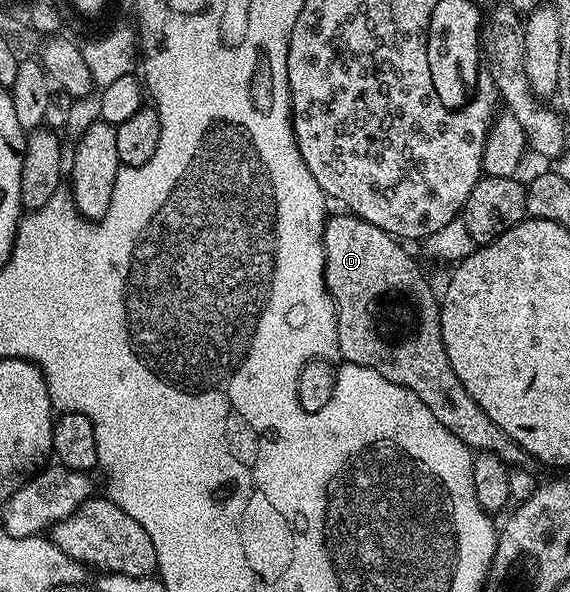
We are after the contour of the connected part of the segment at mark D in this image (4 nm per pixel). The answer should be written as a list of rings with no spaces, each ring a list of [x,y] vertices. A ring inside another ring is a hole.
[[[347,211],[340,212],[337,217],[329,216],[324,222],[324,282],[328,288],[328,293],[332,297],[332,302],[336,304],[336,312],[338,314],[336,326],[338,327],[340,357],[349,365],[370,367],[374,371],[378,371],[378,375],[390,379],[390,383],[398,383],[402,387],[406,387],[410,391],[417,393],[422,399],[422,403],[426,403],[426,407],[430,407],[430,411],[434,411],[434,419],[438,419],[438,423],[442,423],[442,427],[449,429],[469,449],[476,453],[493,453],[494,455],[498,455],[498,459],[505,461],[509,467],[519,466],[523,462],[520,460],[525,460],[526,457],[524,450],[521,449],[518,443],[514,443],[505,435],[502,427],[498,427],[489,419],[486,411],[482,411],[482,407],[478,407],[478,403],[474,403],[470,391],[466,391],[466,387],[462,387],[458,375],[454,375],[454,367],[450,367],[450,359],[446,355],[446,347],[442,339],[440,301],[438,300],[437,290],[436,293],[432,290],[431,283],[424,278],[424,273],[416,266],[415,259],[403,249],[405,246],[397,238],[390,236],[389,233],[383,233],[378,227],[374,227],[374,223],[366,223],[361,217],[357,217]]]

